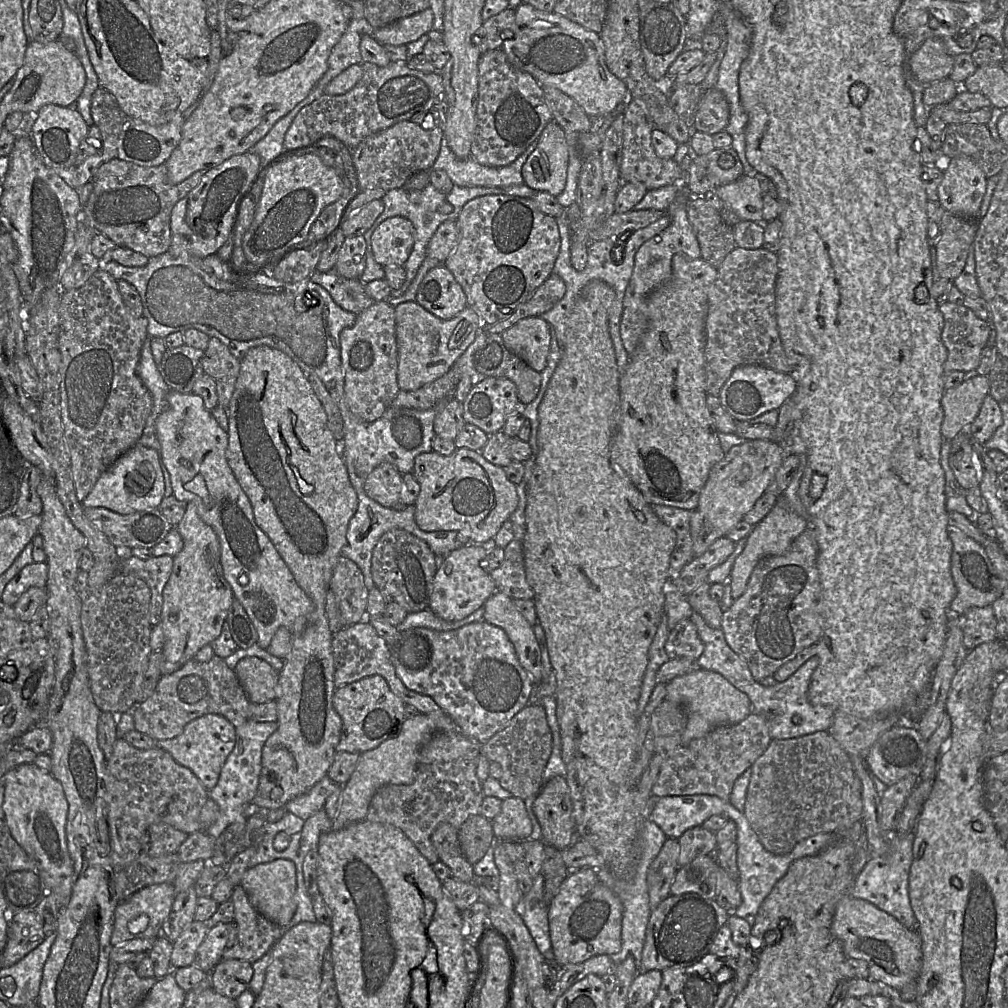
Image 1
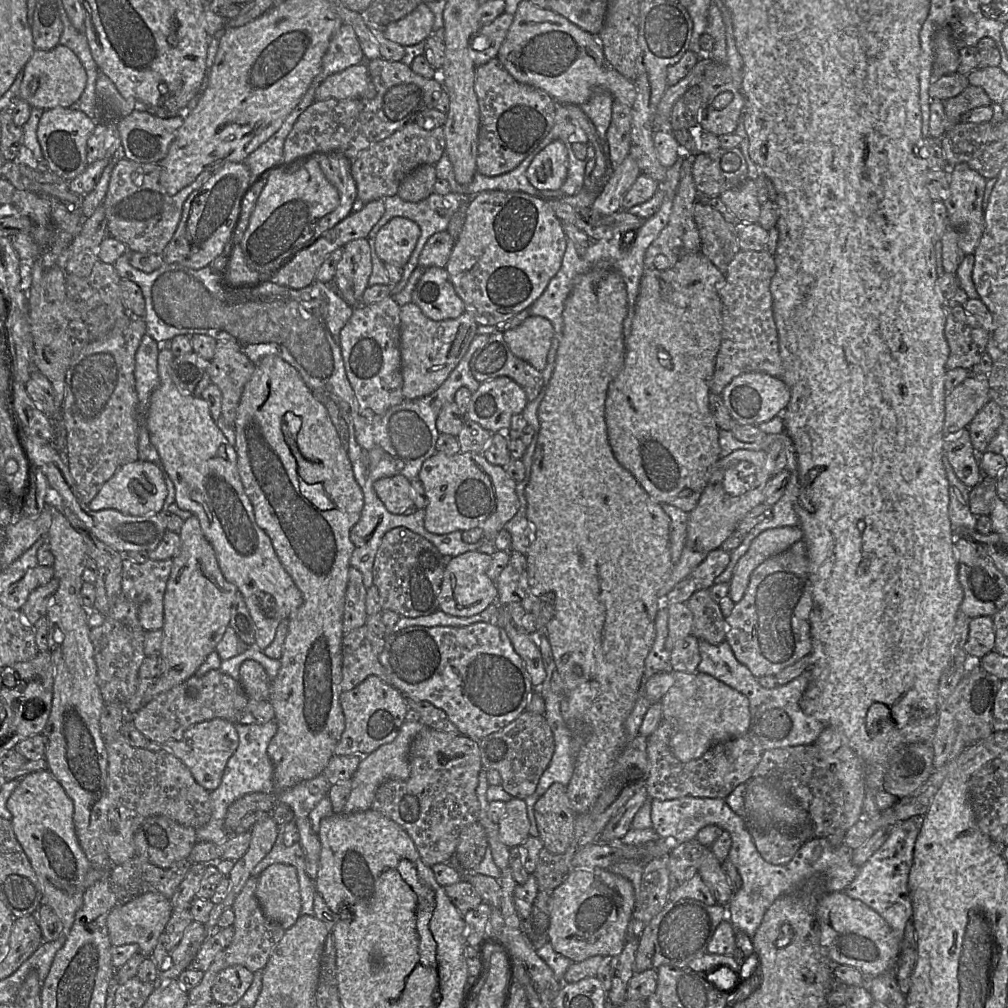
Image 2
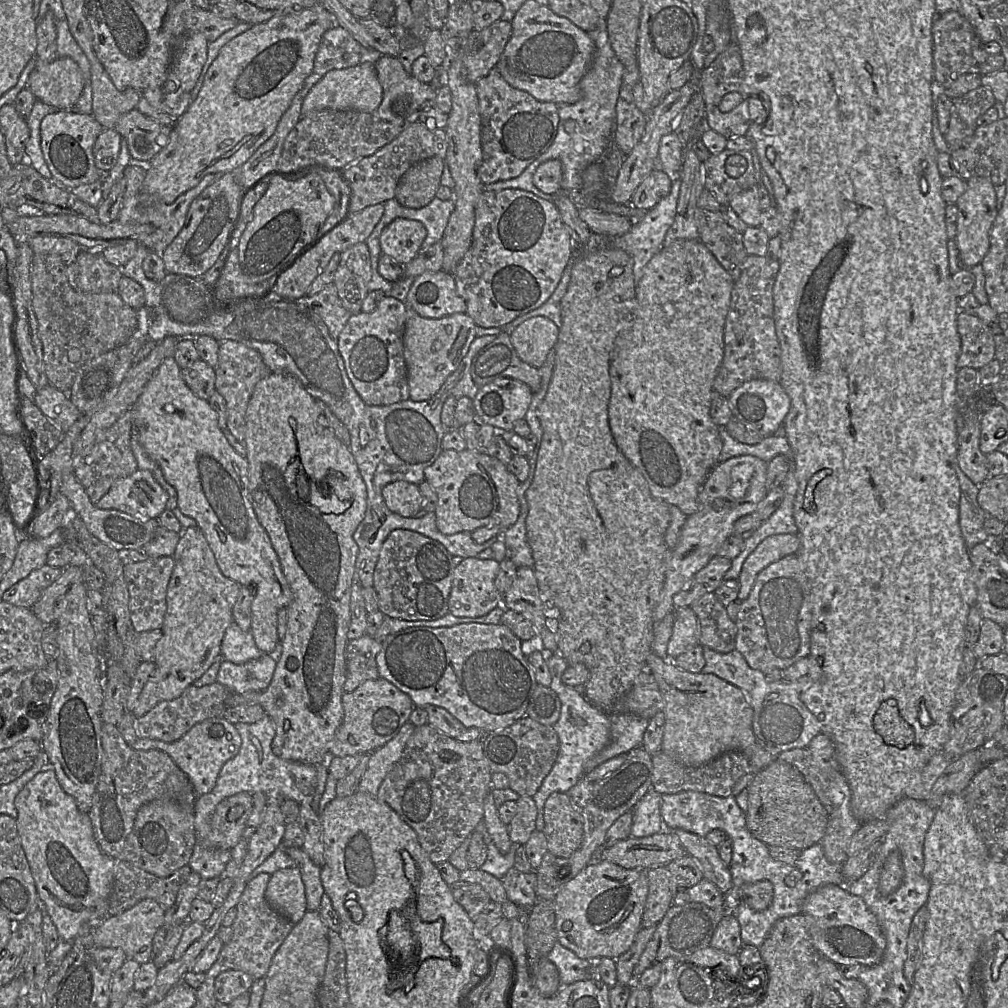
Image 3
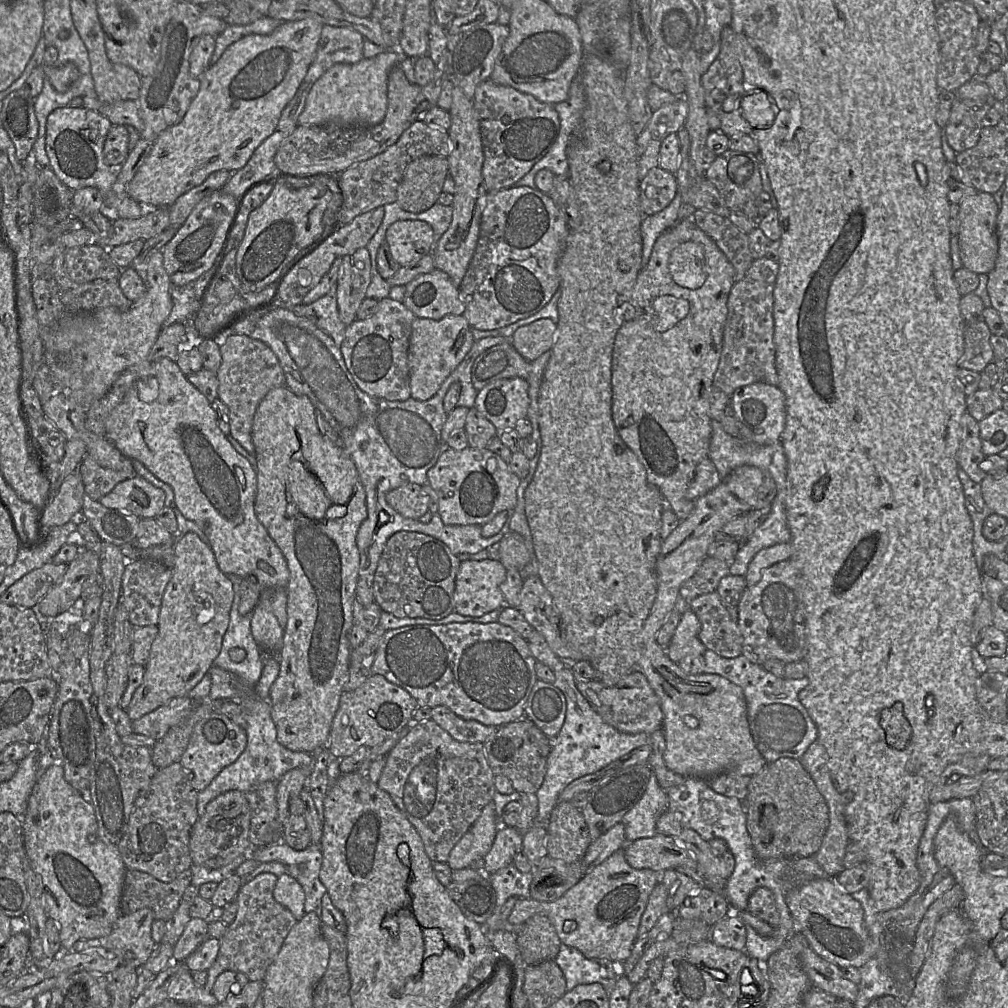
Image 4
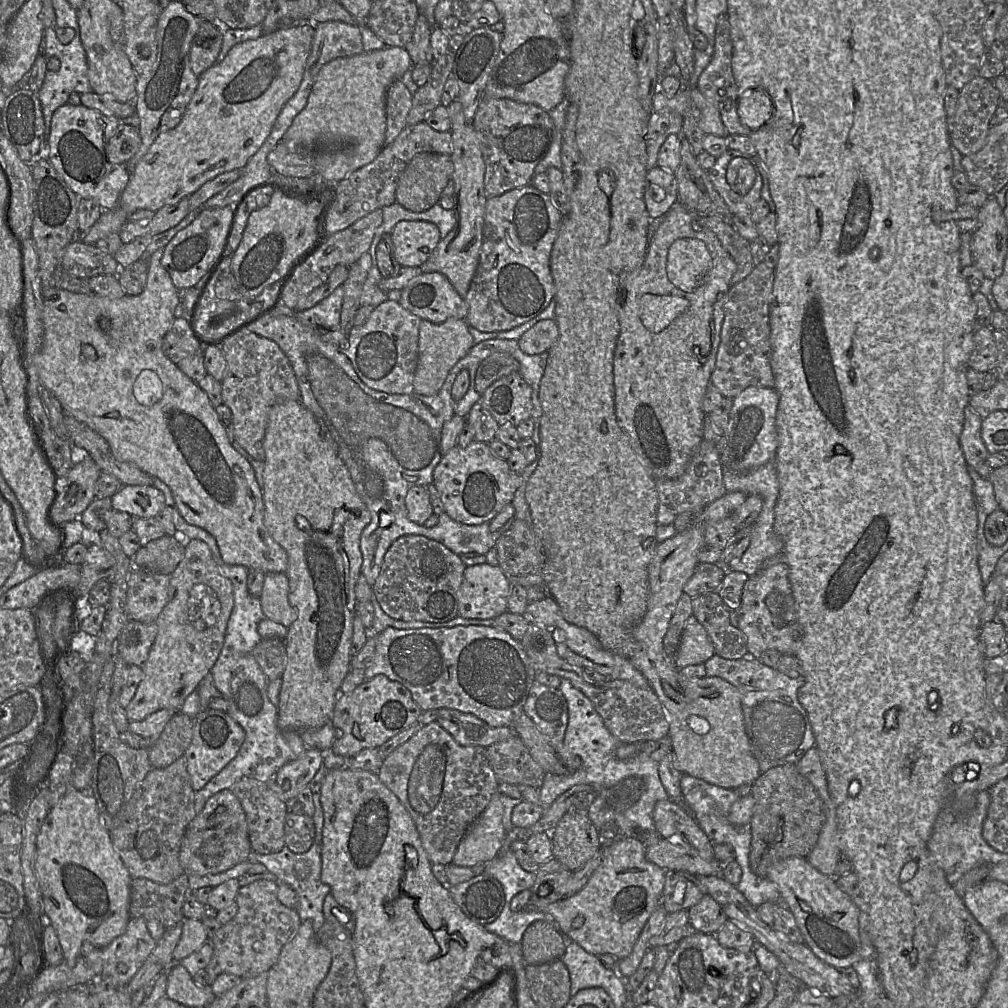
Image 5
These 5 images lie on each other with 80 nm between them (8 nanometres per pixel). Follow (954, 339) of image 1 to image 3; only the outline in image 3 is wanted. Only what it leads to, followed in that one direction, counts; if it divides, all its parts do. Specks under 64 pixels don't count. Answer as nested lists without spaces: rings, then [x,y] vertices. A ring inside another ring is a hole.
[[[959,311],[957,329],[961,338],[958,369],[969,367],[979,370],[995,359],[994,335],[979,317]]]

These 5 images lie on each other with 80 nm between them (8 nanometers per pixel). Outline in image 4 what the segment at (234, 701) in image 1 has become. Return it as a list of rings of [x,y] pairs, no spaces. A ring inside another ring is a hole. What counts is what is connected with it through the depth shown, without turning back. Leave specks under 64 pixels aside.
[[[188,696],[173,698],[154,711],[132,721],[132,731],[157,741],[164,737],[171,727],[183,721],[195,707],[196,704]]]

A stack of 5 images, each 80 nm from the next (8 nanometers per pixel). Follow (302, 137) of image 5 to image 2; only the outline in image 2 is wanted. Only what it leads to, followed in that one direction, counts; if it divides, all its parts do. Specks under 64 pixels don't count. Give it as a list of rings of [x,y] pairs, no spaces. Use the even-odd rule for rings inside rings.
[[[362,62],[328,76],[316,89],[315,101],[327,99],[373,99],[375,86],[367,64]]]

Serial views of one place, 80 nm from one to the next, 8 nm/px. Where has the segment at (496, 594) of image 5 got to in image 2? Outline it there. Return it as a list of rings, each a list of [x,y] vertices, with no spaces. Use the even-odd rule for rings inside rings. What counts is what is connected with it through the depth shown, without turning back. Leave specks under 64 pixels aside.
[[[468,551],[450,558],[446,563],[438,596],[439,610],[456,617],[470,617],[481,613],[497,602],[498,590],[488,576],[492,556],[479,551]]]

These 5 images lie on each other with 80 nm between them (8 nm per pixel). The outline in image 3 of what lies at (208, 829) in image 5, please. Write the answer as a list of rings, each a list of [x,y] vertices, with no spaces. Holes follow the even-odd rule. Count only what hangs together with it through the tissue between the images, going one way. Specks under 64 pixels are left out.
[[[240,792],[222,800],[212,814],[206,845],[231,850],[243,838],[252,807],[252,795],[248,792]]]

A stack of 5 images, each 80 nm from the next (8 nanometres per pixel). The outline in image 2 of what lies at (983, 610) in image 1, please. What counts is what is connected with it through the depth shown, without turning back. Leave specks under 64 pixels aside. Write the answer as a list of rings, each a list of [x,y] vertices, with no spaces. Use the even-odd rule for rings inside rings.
[[[977,616],[970,619],[965,650],[973,661],[979,661],[995,650],[995,628],[991,616]]]

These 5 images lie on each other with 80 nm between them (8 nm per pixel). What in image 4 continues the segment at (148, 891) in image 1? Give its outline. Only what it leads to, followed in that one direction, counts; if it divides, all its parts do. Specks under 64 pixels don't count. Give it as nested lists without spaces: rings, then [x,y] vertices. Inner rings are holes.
[[[143,908],[131,914],[122,914],[107,936],[77,941],[72,951],[83,952],[88,948],[102,947],[118,955],[121,965],[140,970],[156,947],[151,936],[155,920],[151,909]]]

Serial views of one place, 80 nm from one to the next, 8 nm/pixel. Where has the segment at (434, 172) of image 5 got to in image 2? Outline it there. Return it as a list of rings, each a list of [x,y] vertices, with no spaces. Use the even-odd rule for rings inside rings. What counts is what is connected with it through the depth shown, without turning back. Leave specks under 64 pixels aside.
[[[421,165],[402,180],[397,195],[407,202],[422,201],[434,193],[436,180],[435,165]]]

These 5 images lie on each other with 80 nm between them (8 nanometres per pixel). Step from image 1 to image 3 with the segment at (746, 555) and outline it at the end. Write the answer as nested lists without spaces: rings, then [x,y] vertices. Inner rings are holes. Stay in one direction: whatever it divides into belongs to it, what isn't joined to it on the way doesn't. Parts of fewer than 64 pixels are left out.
[[[776,534],[762,540],[743,563],[738,583],[738,601],[744,601],[750,594],[760,571],[779,559],[797,553],[800,540],[797,534]]]

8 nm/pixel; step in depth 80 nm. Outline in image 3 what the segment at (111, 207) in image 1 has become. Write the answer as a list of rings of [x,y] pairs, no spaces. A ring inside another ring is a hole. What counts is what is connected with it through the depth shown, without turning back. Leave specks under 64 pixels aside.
[[[131,162],[124,169],[123,177],[126,179],[126,189],[117,220],[124,224],[152,224],[154,226],[154,232],[151,234],[139,235],[137,242],[148,248],[150,252],[155,252],[161,256],[165,248],[182,229],[186,220],[187,212],[193,200],[198,197],[206,187],[215,182],[219,178],[220,174],[223,173],[211,173],[205,175],[198,185],[181,194],[174,202],[166,204],[144,190],[143,181],[147,171],[146,164],[148,163]]]

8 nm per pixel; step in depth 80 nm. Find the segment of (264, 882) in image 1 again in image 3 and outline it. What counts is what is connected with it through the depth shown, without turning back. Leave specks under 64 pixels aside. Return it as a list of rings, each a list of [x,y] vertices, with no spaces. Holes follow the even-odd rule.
[[[284,868],[270,875],[265,898],[282,916],[297,924],[307,911],[305,888],[299,869]]]

